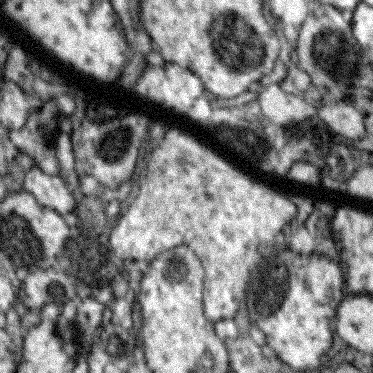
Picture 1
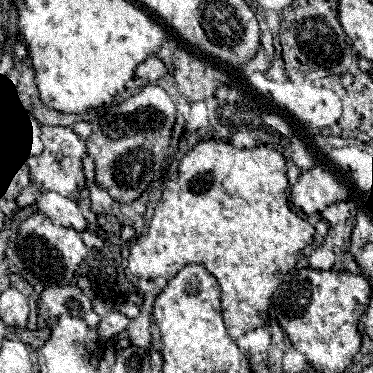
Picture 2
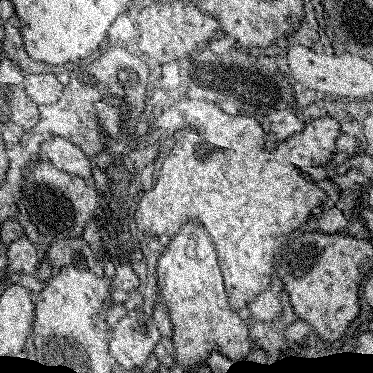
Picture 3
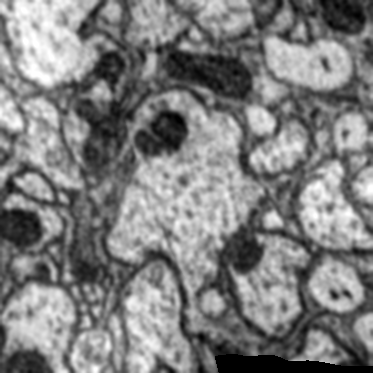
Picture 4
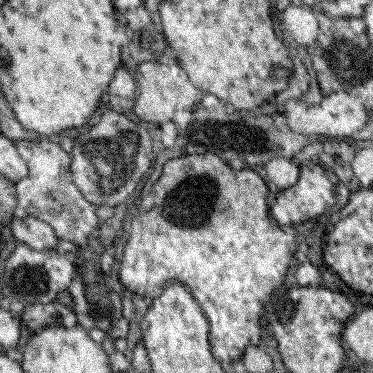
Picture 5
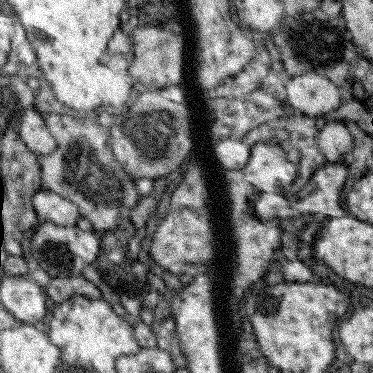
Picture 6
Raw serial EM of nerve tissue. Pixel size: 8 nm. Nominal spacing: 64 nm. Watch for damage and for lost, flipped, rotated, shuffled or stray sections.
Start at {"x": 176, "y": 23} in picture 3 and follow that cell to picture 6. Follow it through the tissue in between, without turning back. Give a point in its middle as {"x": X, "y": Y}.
{"x": 164, "y": 58}

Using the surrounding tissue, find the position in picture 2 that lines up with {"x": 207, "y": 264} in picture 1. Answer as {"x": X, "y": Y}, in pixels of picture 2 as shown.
{"x": 225, "y": 282}

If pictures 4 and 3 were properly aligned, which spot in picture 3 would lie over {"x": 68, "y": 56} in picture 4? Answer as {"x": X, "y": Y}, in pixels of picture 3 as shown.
{"x": 73, "y": 37}

